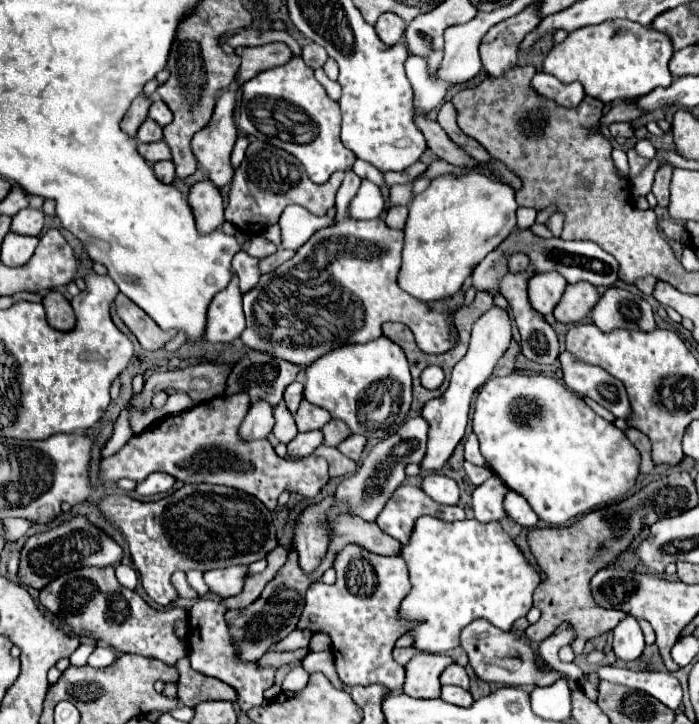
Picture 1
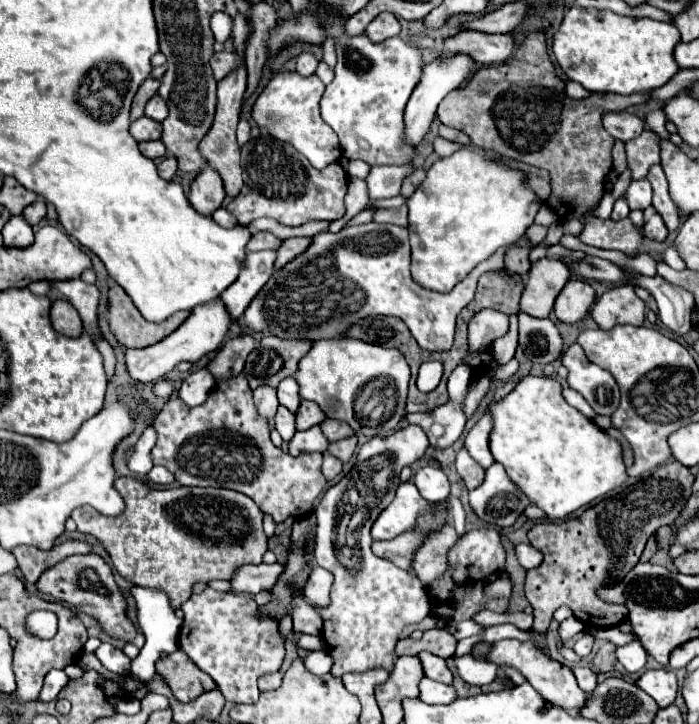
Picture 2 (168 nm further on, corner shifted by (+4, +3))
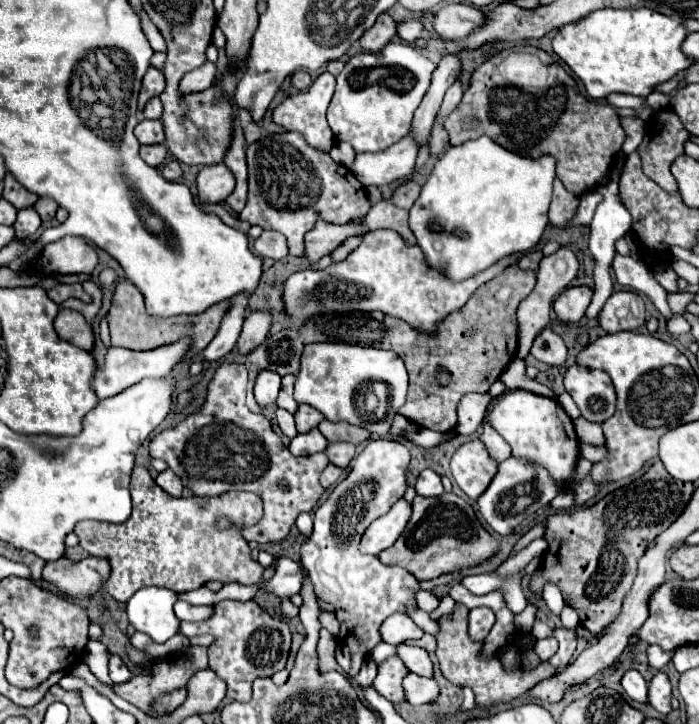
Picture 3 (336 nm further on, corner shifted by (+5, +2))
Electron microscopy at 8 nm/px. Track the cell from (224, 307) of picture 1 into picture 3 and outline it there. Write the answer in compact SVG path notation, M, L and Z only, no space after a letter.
M183 338L181 342L175 342L171 346L161 346L157 350L149 350L149 352L133 352L127 348L109 348L105 354L103 366L95 368L91 388L99 400L105 400L105 398L111 398L111 396L127 390L129 386L141 382L143 378L163 378L163 376L171 374L171 370L181 362L189 344L191 344L191 340Z

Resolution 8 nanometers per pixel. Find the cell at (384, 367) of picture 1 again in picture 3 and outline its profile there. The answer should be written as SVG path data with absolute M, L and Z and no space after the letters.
M307 344L301 356L301 368L295 380L295 400L299 404L309 404L329 420L329 422L349 422L359 426L359 414L355 408L355 390L361 382L379 380L387 382L391 390L391 412L397 412L405 404L407 394L407 370L403 360L379 348L365 348L353 344Z

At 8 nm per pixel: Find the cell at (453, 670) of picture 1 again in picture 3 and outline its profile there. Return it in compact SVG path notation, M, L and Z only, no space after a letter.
M399 644L397 646L397 656L403 660L405 668L417 676L433 676L433 664L429 660L429 654L423 648L417 646L407 646L407 644Z

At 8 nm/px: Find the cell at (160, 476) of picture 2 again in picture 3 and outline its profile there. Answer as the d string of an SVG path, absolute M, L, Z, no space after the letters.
M165 470L157 476L157 484L173 498L179 498L183 496L183 484L181 484L181 478L177 478L177 474L173 474L171 470Z

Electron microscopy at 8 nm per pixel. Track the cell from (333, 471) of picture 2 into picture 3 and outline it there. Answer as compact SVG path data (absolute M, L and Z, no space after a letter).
M329 464L329 466L325 468L325 472L321 474L321 486L323 486L323 488L331 488L331 486L341 478L341 474L343 474L341 468Z

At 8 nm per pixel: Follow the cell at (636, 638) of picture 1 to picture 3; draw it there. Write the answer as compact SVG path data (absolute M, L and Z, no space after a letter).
M629 670L623 680L621 680L621 686L623 690L627 692L627 696L635 702L641 702L641 704L647 704L647 682L643 680L643 676L637 672L637 670Z

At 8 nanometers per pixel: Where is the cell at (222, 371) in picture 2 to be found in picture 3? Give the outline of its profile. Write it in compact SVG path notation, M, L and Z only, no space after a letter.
M267 310L249 312L249 316L245 318L241 336L237 340L237 348L241 354L249 354L265 340L265 336L269 334L269 328L271 328L271 320L273 320L271 312L267 312Z

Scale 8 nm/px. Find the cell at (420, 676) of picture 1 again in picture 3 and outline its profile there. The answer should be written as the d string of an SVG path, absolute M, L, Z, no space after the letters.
M397 656L387 658L385 662L381 662L373 686L375 686L375 690L377 690L381 696L385 696L389 702L399 704L399 702L405 700L405 698L403 698L401 680L403 680L407 674L409 674L409 670L407 670L405 664L401 662L401 658L397 658Z

